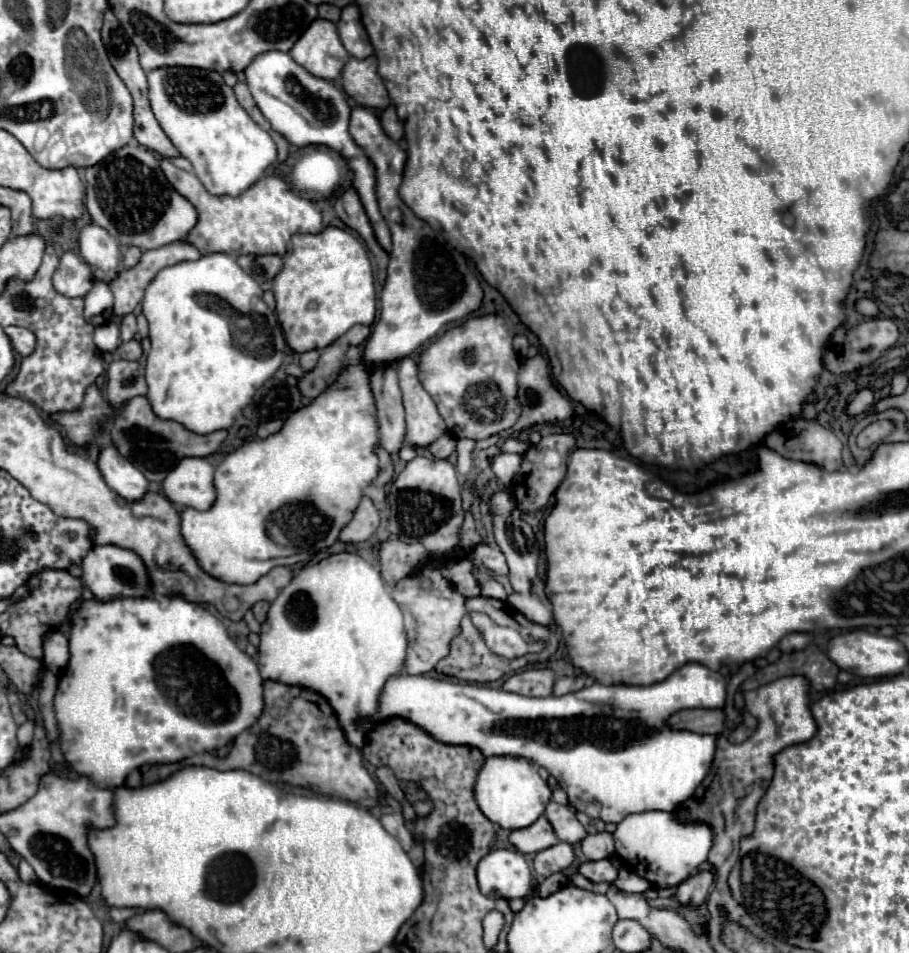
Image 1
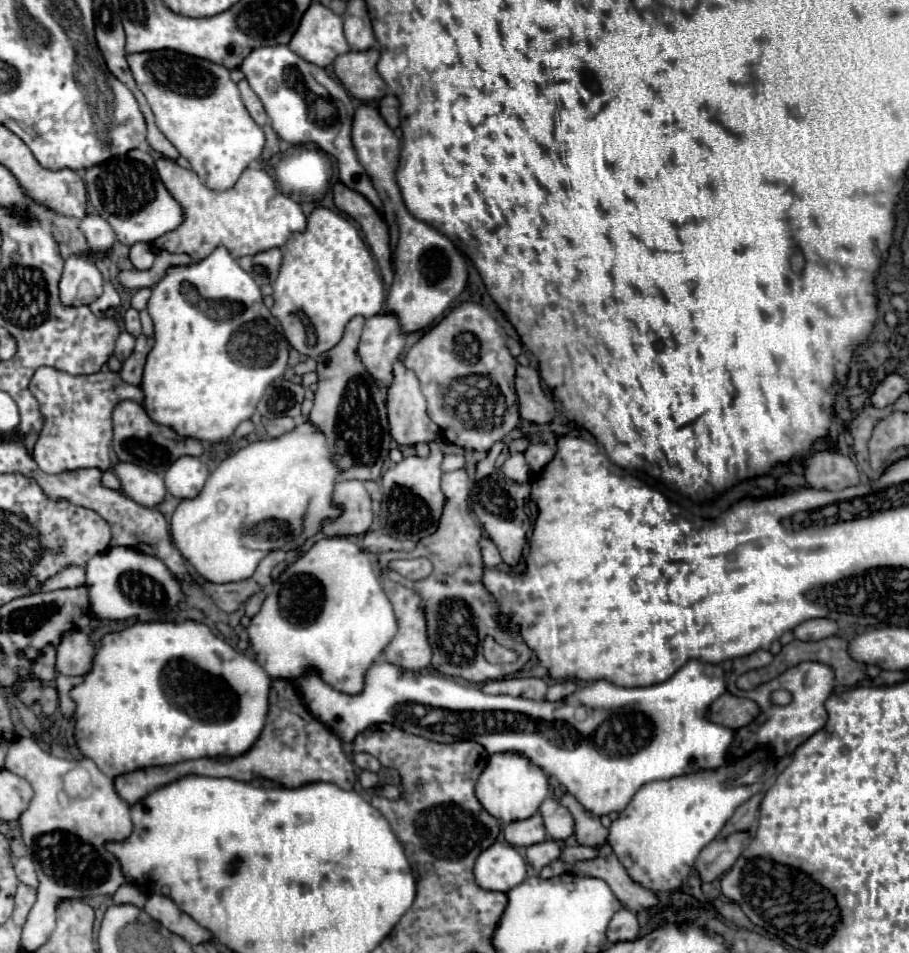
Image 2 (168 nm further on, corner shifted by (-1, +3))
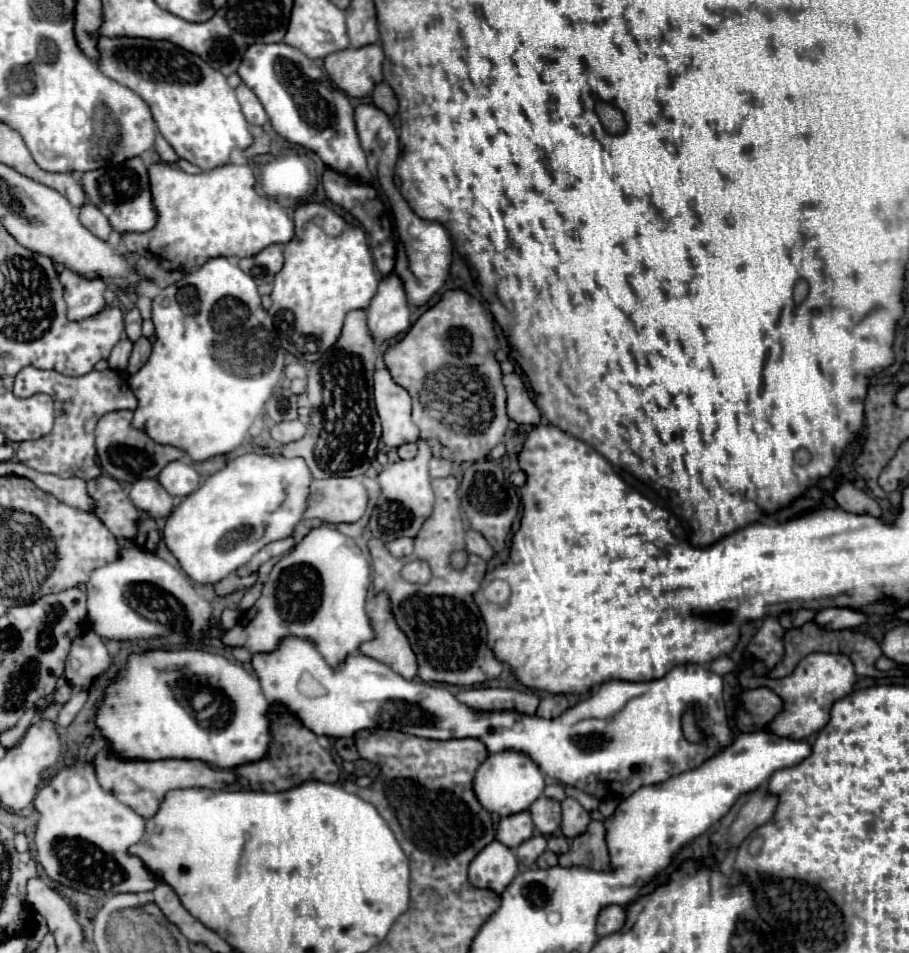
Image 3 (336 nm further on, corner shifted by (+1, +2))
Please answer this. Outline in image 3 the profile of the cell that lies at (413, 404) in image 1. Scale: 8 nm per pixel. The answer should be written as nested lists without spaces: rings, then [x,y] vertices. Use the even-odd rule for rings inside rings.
[[[383,368],[373,376],[375,408],[383,426],[383,442],[389,448],[399,448],[407,442],[419,440],[419,430],[411,422],[411,396],[405,388],[393,382]]]

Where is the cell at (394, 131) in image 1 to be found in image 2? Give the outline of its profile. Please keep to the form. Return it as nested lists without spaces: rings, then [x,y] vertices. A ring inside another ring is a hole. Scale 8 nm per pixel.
[[[385,95],[379,103],[379,113],[383,115],[383,119],[387,121],[387,125],[391,129],[397,129],[399,125],[399,101],[395,95]]]

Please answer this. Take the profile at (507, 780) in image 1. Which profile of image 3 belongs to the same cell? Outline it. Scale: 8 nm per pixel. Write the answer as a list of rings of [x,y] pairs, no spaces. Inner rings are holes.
[[[515,750],[489,754],[487,760],[477,768],[473,782],[473,790],[481,806],[499,816],[509,816],[527,810],[543,794],[543,788],[545,788],[545,776],[541,774],[539,766],[535,766],[535,762],[527,758],[527,754]]]

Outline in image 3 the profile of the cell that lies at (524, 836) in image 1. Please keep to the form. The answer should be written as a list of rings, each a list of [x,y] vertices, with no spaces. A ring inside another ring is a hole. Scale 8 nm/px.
[[[529,810],[505,816],[497,826],[497,840],[503,842],[507,848],[517,848],[523,840],[531,838],[531,834],[533,834],[533,822]]]

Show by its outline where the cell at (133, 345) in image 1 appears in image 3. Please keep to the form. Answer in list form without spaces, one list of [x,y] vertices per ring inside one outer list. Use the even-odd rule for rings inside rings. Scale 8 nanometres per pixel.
[[[119,340],[117,346],[113,348],[111,356],[109,356],[109,368],[113,370],[119,370],[119,372],[125,372],[127,370],[127,362],[129,362],[129,356],[131,356],[131,350],[133,350],[133,342],[131,340]]]

